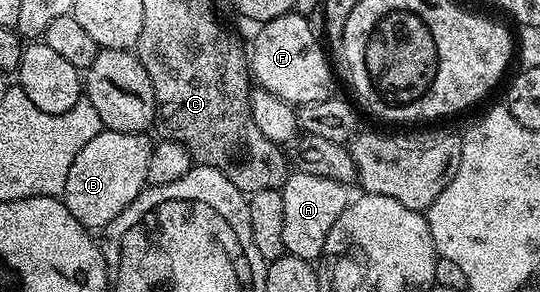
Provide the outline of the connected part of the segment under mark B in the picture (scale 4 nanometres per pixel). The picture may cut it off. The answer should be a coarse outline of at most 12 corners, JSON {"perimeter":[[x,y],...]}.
{"perimeter":[[101,130],[62,199],[84,228],[107,228],[148,184],[153,141]]}

